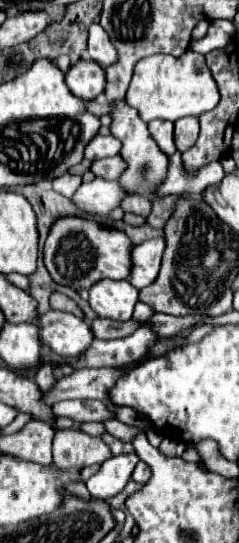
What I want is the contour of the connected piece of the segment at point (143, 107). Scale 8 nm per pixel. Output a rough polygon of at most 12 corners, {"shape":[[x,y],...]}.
{"shape":[[149,55],[127,105],[143,121],[199,117],[219,103],[205,57]]}

